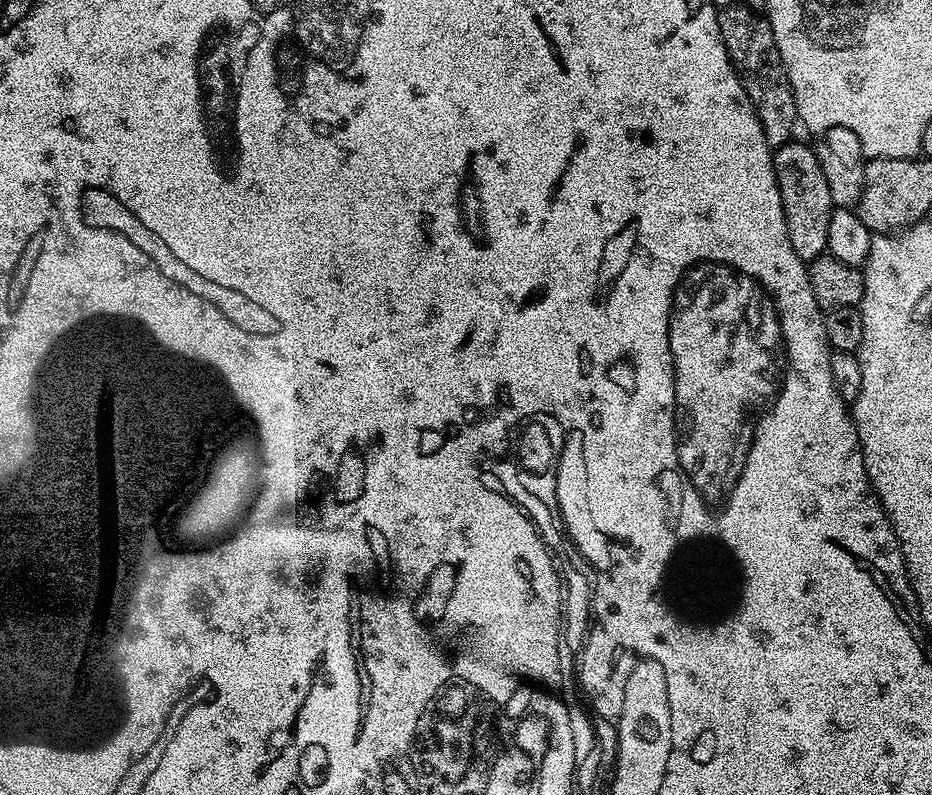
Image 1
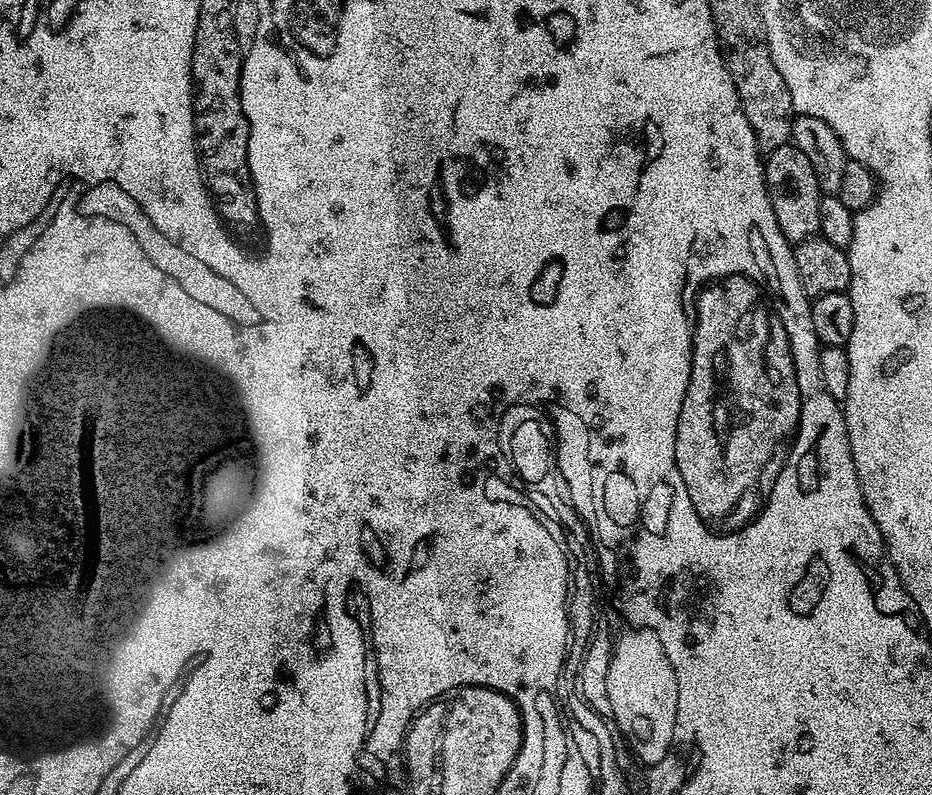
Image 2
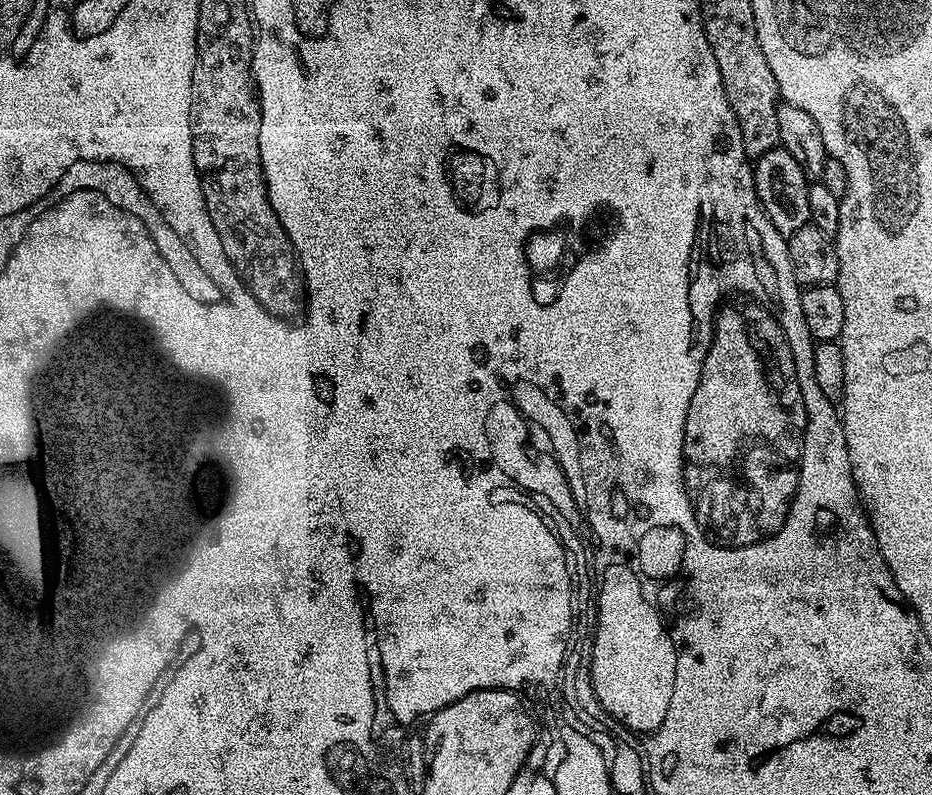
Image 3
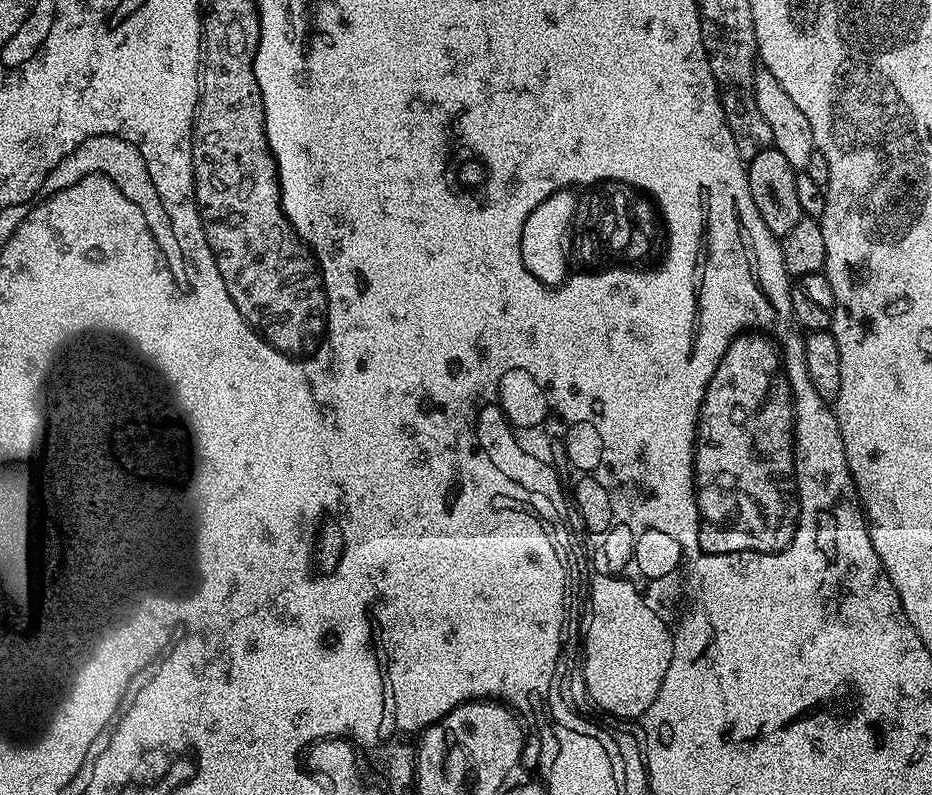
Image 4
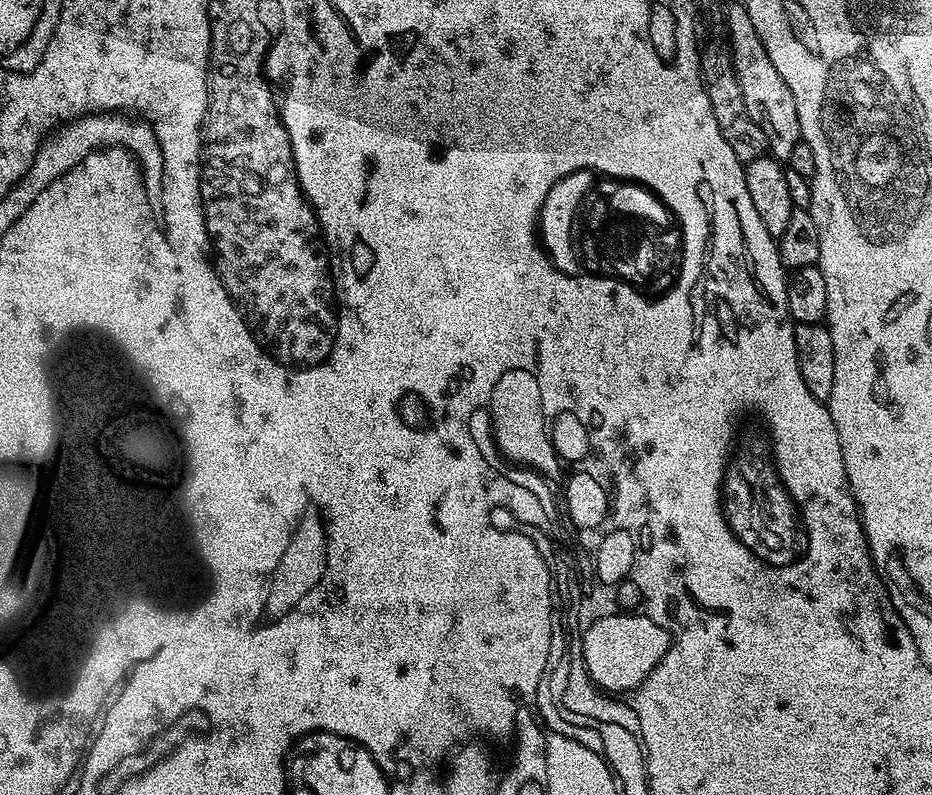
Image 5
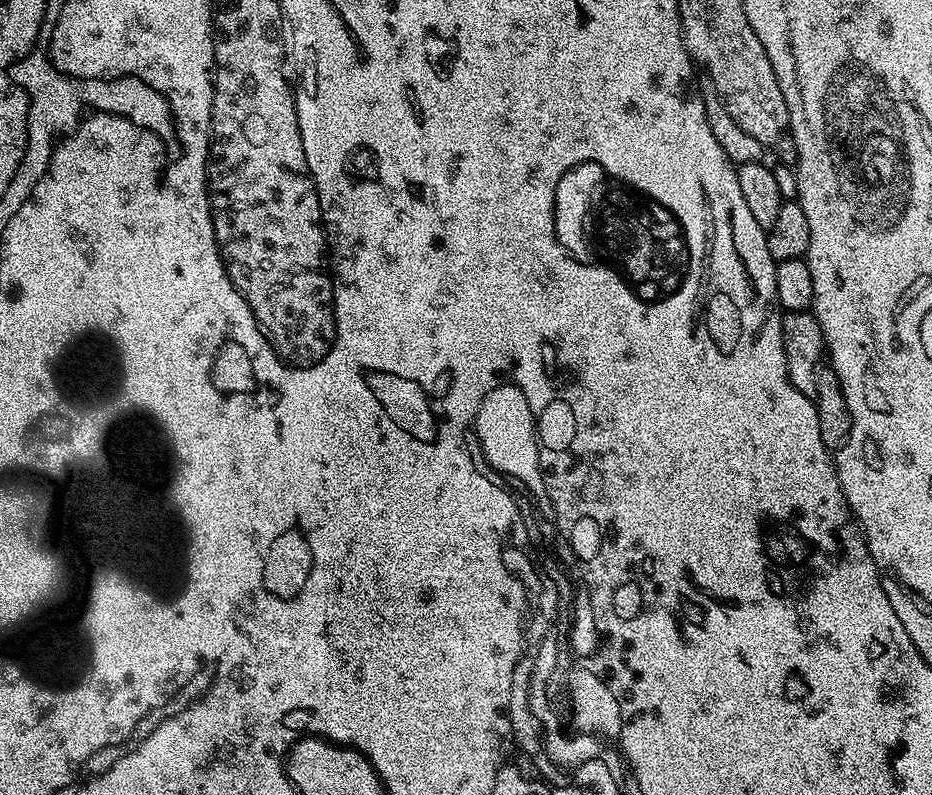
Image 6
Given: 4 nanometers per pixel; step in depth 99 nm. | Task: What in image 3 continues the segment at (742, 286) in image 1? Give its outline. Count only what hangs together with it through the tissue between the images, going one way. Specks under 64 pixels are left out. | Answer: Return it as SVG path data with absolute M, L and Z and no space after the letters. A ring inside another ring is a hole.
M759 302L744 303L748 304L725 303L717 311L712 326L710 350L706 354L698 386L694 390L694 398L690 398L690 410L686 410L684 423L684 485L688 488L688 496L692 500L694 518L703 530L710 547L736 552L744 552L744 548L760 548L760 544L772 544L776 536L784 536L784 528L788 528L788 520L792 520L792 512L796 512L796 500L800 500L800 480L804 480L800 460L808 460L806 425L812 420L812 412L808 412L806 407L808 400L804 400L804 387L798 382L798 361L794 355L796 348L792 348L792 328L782 328L779 320L765 305Z

